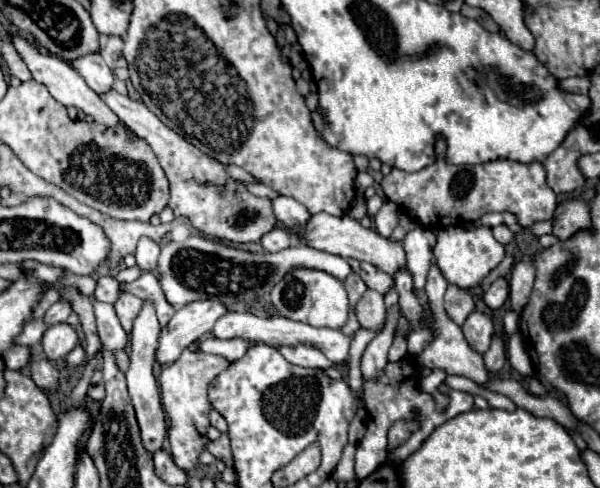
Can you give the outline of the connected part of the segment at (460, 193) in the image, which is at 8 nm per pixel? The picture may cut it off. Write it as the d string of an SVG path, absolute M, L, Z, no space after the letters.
M440 157L436 163L416 173L392 169L380 185L386 199L402 209L412 209L418 223L432 229L464 225L490 211L510 211L518 217L520 225L528 229L538 221L552 219L558 205L554 191L546 185L544 167L536 161L516 163L508 159L496 159L480 165L450 165Z

